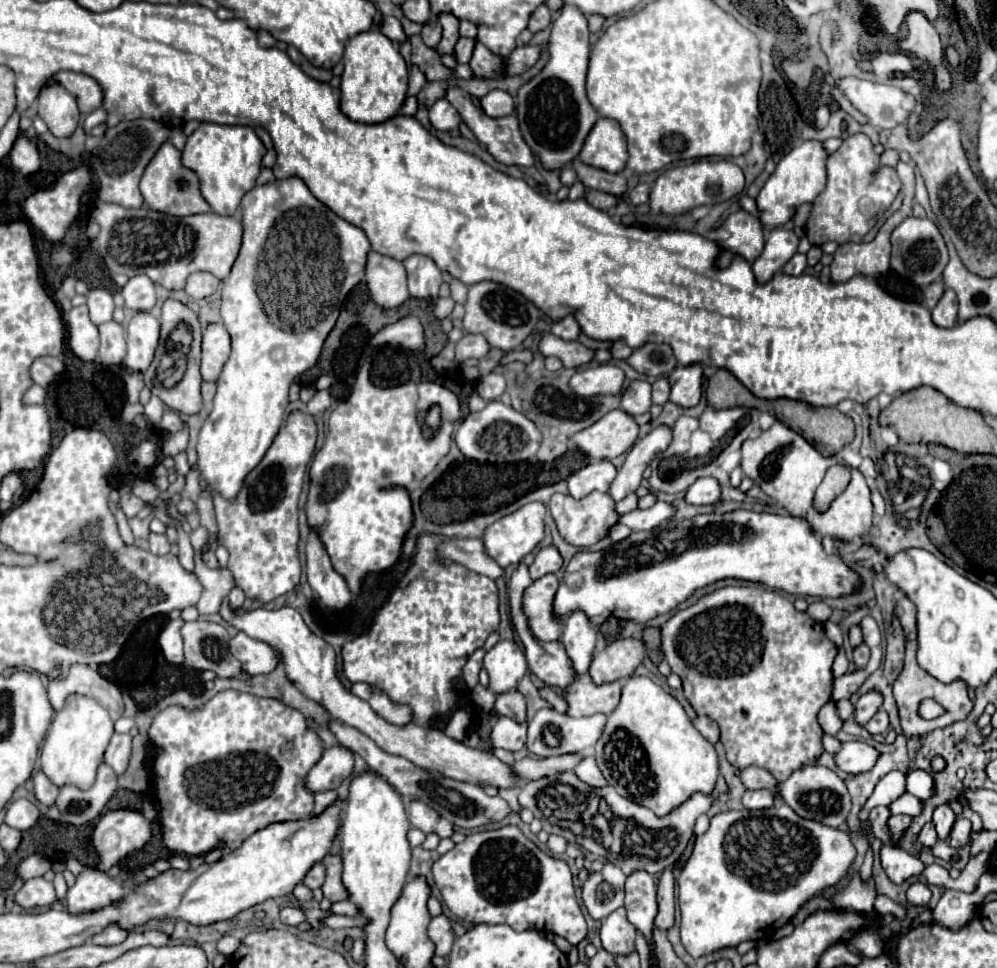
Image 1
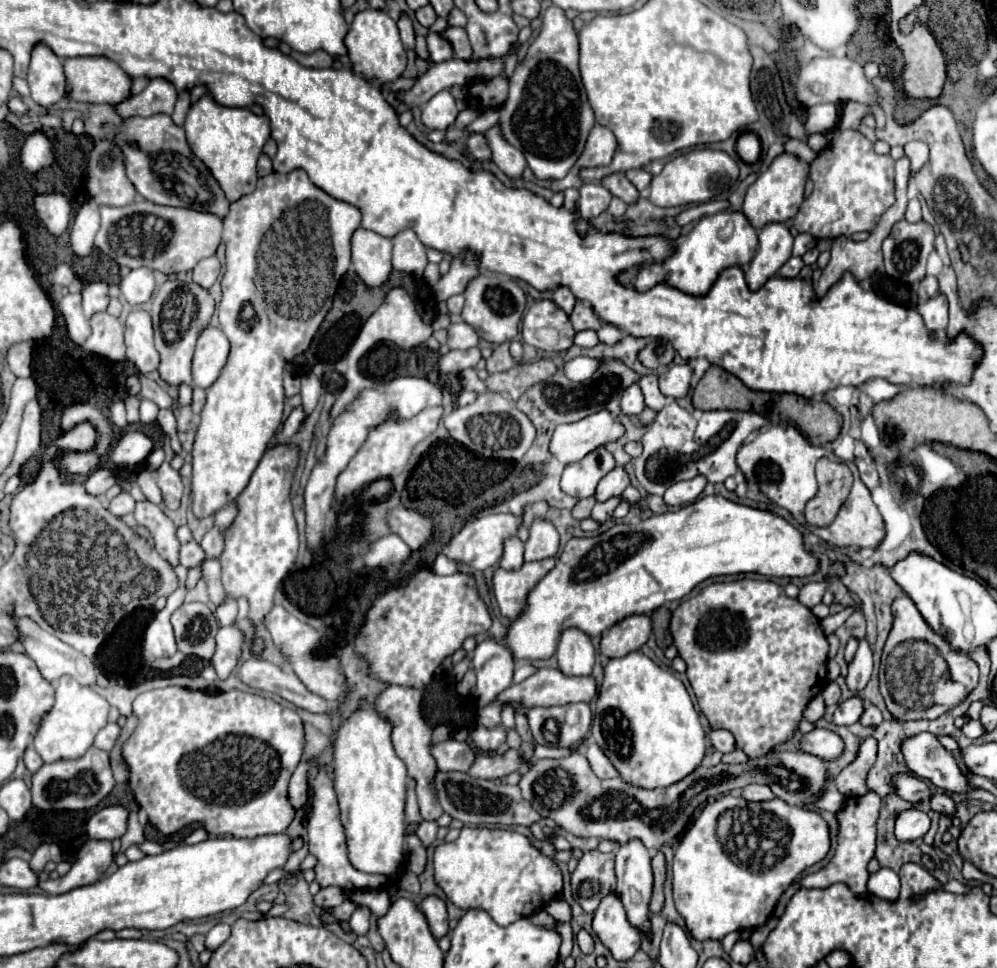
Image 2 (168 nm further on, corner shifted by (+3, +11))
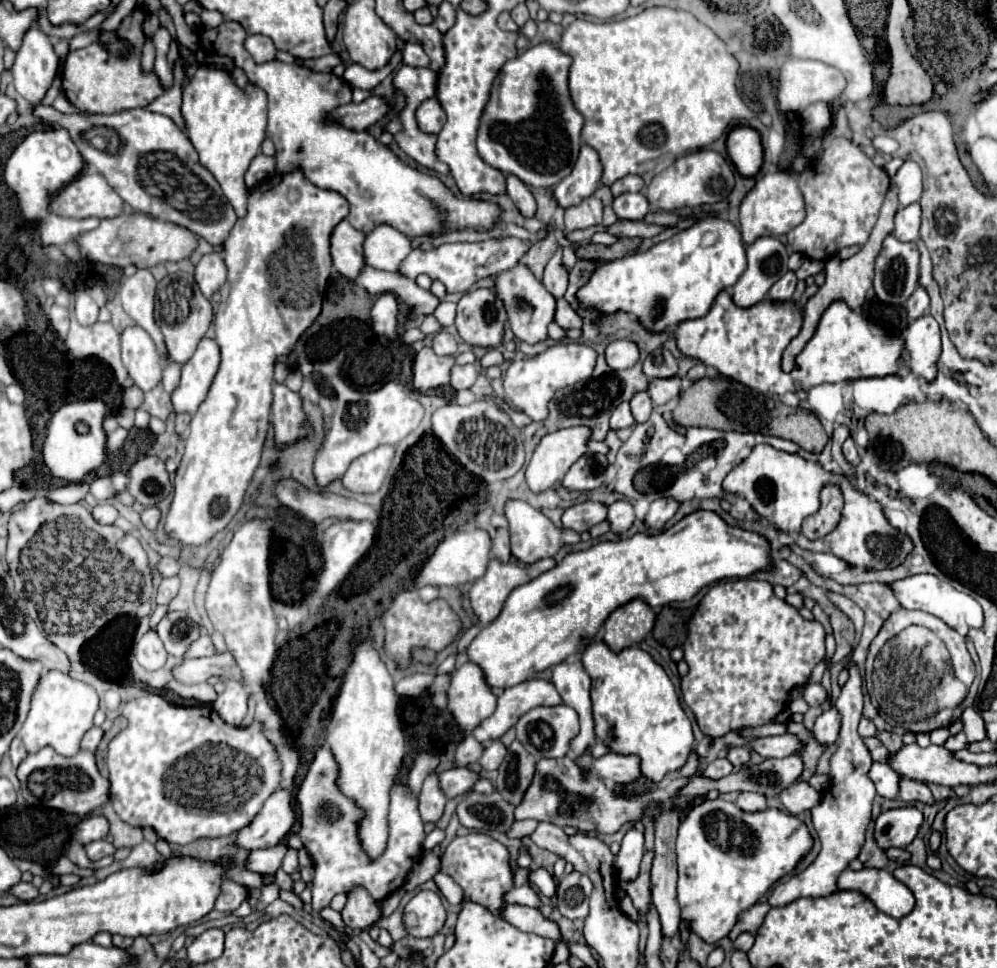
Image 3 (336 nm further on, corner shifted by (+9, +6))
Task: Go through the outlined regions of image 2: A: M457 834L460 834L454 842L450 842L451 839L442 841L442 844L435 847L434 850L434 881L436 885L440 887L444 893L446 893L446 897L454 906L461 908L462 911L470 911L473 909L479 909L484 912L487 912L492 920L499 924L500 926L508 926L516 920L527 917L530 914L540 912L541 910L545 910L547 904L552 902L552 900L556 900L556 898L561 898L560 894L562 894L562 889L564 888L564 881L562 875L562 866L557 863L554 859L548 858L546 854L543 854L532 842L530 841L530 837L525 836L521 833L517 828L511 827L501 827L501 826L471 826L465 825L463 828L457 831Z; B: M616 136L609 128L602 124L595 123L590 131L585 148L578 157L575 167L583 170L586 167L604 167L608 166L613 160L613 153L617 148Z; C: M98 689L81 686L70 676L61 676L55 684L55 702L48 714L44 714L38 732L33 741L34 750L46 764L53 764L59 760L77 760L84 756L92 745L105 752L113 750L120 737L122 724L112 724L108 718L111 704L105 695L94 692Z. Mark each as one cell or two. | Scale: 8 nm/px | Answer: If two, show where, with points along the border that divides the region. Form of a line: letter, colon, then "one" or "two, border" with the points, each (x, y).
A: one
B: one
C: two, border (110, 721), (96, 733), (93, 745)

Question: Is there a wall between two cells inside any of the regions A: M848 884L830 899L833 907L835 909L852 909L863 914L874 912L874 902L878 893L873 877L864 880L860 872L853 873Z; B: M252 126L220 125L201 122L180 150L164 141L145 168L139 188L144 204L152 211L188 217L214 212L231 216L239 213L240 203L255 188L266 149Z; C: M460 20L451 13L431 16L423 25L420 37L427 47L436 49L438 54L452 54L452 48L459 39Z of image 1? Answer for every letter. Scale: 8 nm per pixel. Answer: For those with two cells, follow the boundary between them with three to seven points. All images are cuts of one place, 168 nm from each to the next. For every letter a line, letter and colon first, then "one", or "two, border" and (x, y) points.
A: one
B: two, border (182, 150), (181, 162), (189, 167), (197, 176), (201, 194), (212, 211)
C: two, border (438, 17), (441, 37), (435, 48)

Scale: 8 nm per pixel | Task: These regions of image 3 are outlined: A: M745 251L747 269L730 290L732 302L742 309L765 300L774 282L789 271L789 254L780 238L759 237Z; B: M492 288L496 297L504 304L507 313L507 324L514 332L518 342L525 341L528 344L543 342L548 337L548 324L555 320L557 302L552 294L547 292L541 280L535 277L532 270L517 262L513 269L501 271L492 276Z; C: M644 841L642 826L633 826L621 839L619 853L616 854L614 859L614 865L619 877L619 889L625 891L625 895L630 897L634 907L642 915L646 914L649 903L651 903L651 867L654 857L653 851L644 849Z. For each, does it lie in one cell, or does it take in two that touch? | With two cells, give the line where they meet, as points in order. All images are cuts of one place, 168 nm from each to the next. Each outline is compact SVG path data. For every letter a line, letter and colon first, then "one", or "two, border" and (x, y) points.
A: one
B: one
C: two, border (645, 850), (641, 857), (637, 874), (632, 879), (619, 882)

